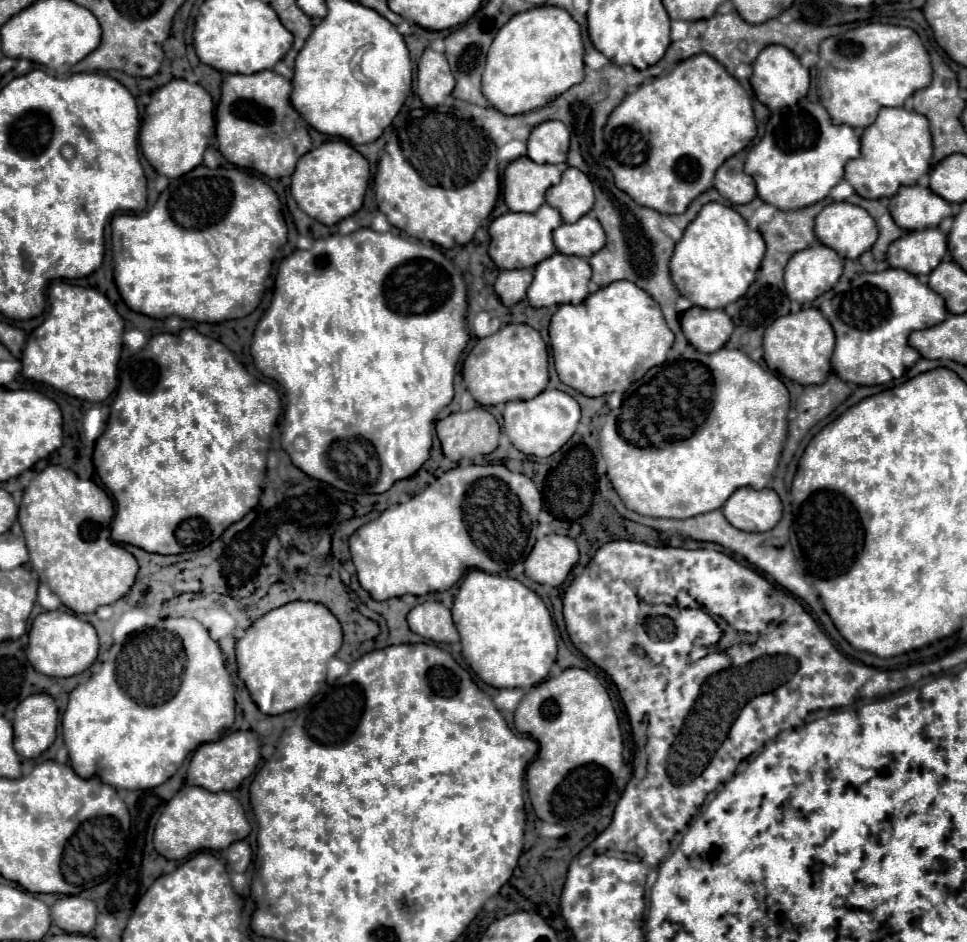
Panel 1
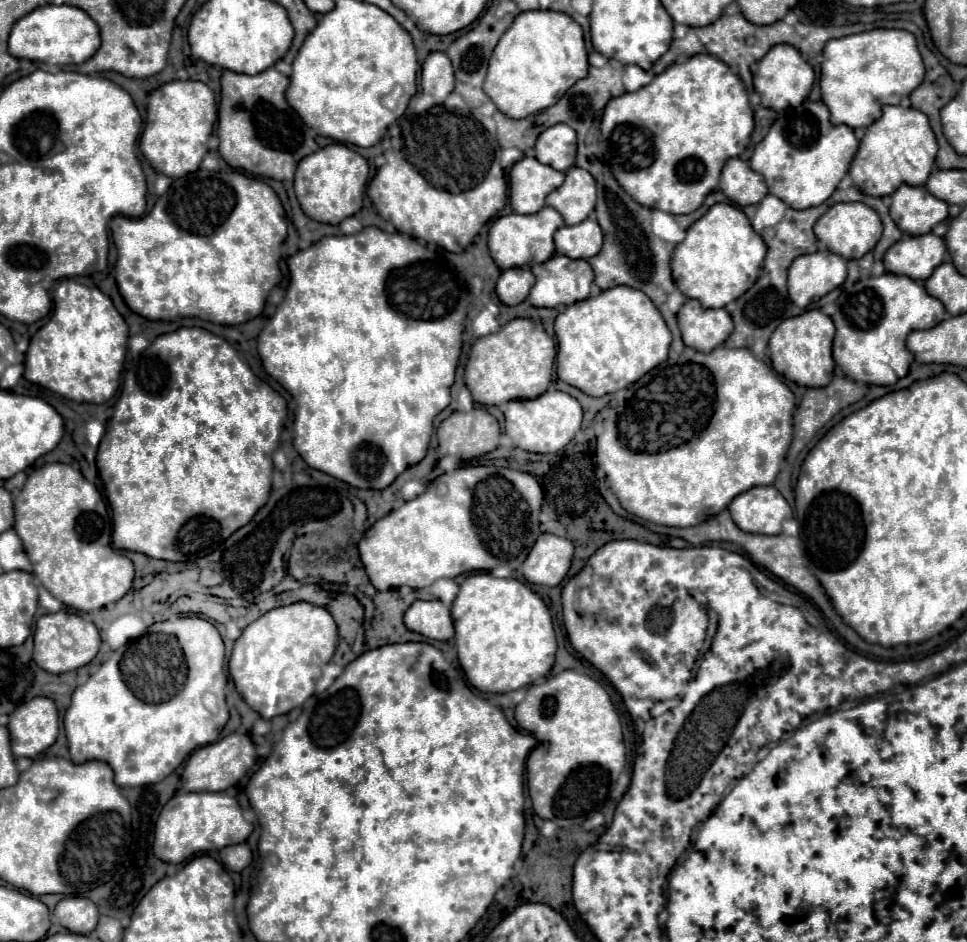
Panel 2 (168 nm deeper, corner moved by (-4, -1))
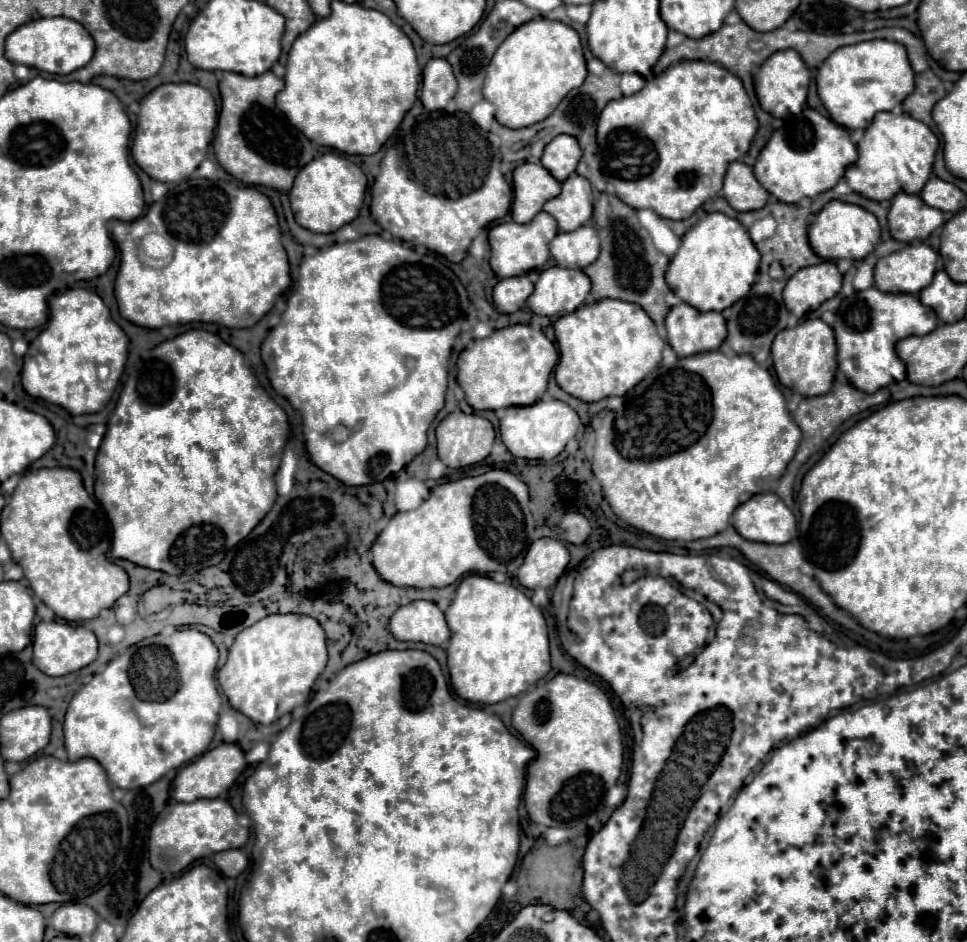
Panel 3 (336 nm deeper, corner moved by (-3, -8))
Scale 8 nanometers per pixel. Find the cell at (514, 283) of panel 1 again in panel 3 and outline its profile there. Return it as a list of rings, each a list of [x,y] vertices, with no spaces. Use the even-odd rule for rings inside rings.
[[[525,274],[503,278],[493,288],[493,304],[499,312],[505,312],[505,314],[517,312],[531,296],[531,290],[533,290],[533,282]]]

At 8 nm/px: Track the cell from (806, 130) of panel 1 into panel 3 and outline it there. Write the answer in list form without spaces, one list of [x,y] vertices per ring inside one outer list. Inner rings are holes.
[[[805,108],[799,116],[787,120],[771,134],[753,166],[755,178],[779,202],[799,204],[803,198],[815,198],[831,190],[845,174],[845,168],[857,158],[857,148],[845,128],[833,124],[827,116],[813,108]]]

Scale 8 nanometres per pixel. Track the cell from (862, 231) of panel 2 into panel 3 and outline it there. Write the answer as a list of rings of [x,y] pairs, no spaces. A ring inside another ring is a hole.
[[[833,200],[813,218],[809,226],[809,242],[811,242],[811,248],[821,258],[827,258],[827,260],[839,260],[839,258],[863,260],[881,242],[881,228],[877,218],[869,210],[855,204]]]

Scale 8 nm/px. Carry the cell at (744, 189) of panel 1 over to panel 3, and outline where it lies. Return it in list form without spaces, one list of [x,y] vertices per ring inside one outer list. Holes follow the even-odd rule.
[[[731,162],[725,174],[725,184],[721,194],[731,204],[731,208],[739,212],[759,210],[767,204],[769,198],[769,192],[753,176],[751,166],[743,162]]]

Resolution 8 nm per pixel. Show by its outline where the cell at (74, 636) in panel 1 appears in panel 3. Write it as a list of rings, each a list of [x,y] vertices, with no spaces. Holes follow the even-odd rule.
[[[39,622],[33,636],[33,662],[47,676],[65,676],[69,672],[89,666],[97,658],[97,638],[83,626],[69,626],[61,622]]]

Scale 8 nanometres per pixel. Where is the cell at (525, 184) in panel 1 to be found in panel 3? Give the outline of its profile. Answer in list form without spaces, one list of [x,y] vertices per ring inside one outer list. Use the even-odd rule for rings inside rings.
[[[525,162],[513,170],[513,206],[511,216],[519,224],[527,224],[541,212],[543,204],[555,198],[561,190],[557,182],[541,164]]]

